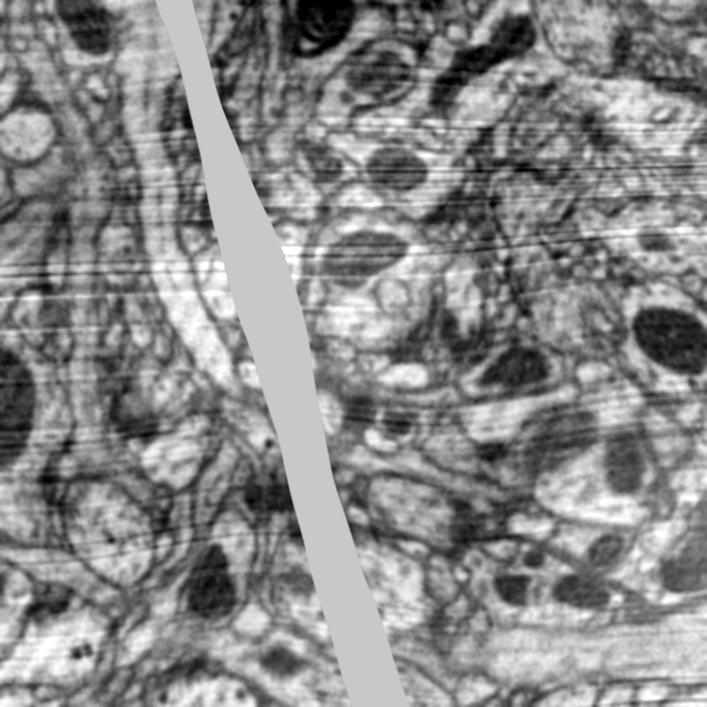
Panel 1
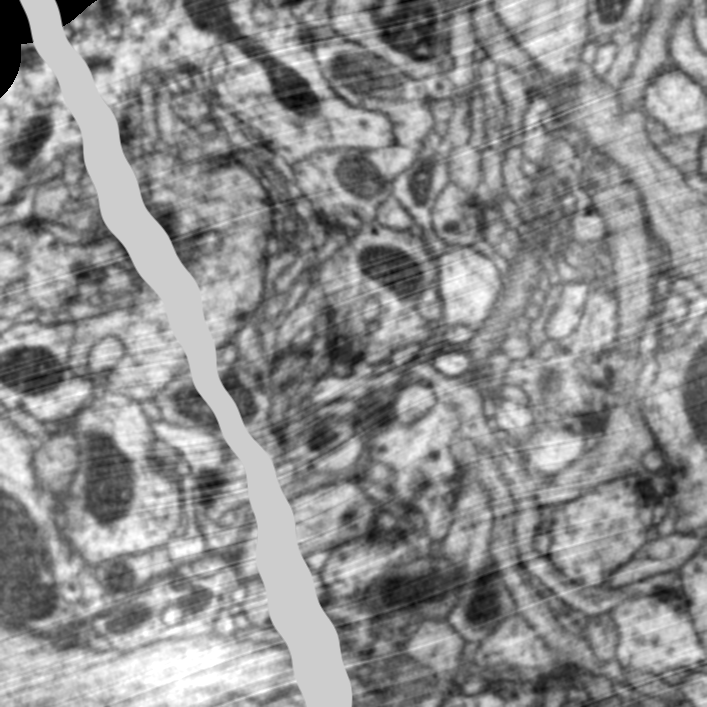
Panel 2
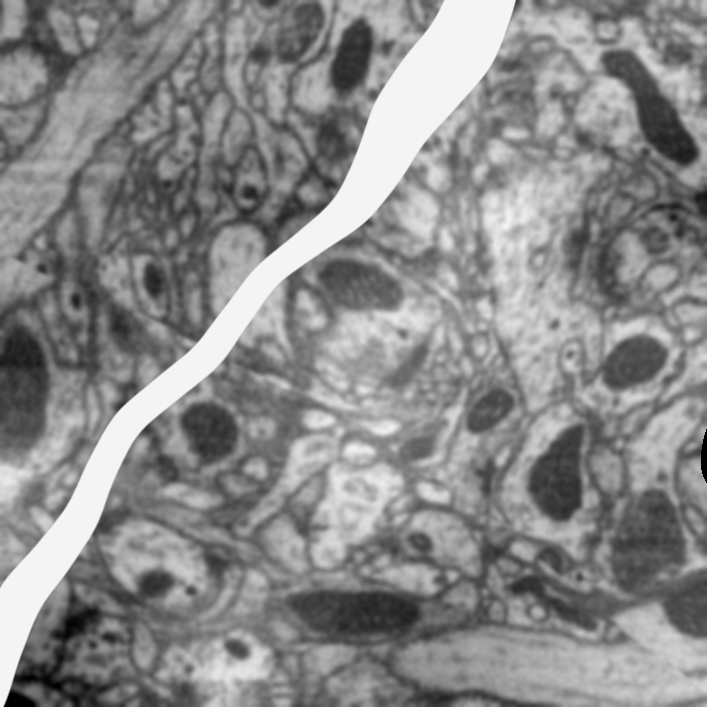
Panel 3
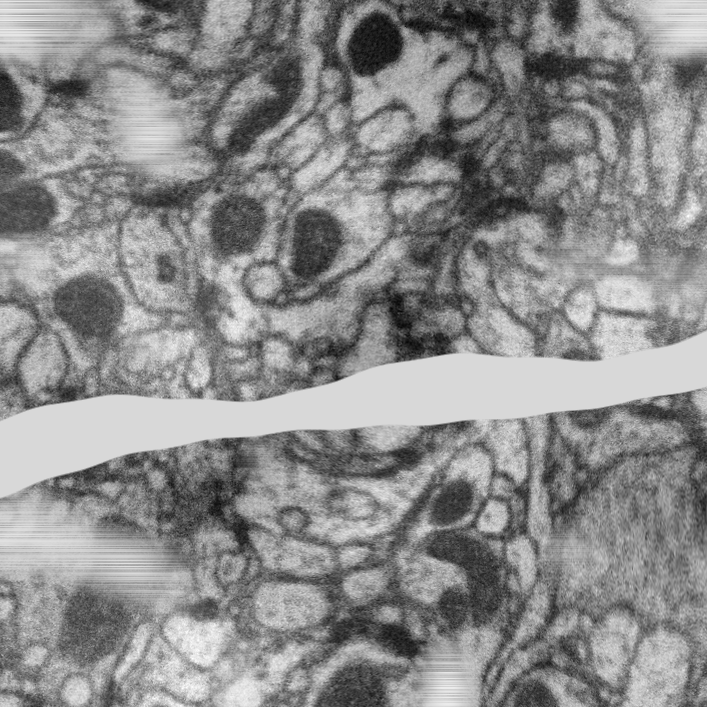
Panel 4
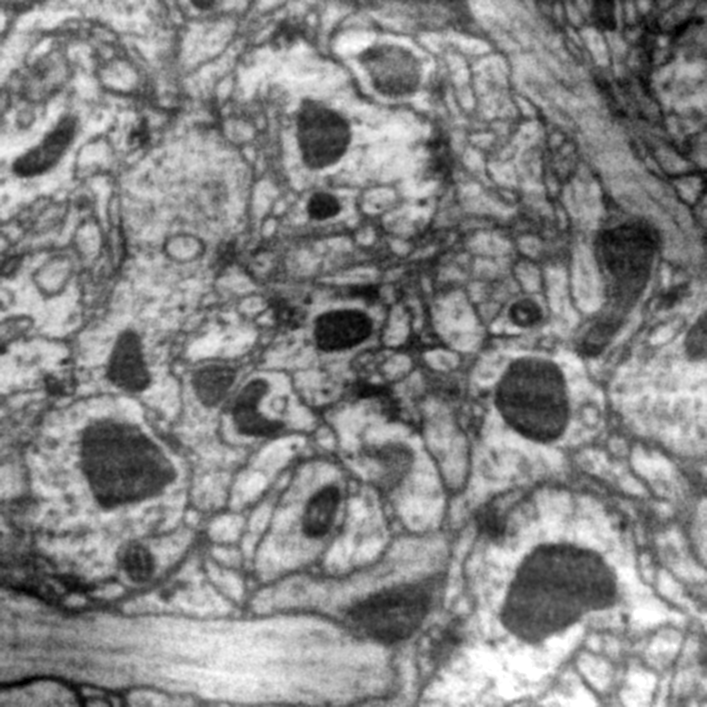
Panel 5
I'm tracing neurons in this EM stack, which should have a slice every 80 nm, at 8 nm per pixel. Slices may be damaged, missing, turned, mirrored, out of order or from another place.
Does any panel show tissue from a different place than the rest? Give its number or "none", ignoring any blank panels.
4

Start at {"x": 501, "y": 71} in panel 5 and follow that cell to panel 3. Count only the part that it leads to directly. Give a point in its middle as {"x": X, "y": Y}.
{"x": 211, "y": 75}

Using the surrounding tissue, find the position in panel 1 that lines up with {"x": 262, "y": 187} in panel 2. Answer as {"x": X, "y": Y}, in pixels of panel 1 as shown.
{"x": 493, "y": 187}

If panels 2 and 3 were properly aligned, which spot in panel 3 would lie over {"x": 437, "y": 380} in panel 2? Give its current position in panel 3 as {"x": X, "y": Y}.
{"x": 336, "y": 437}

